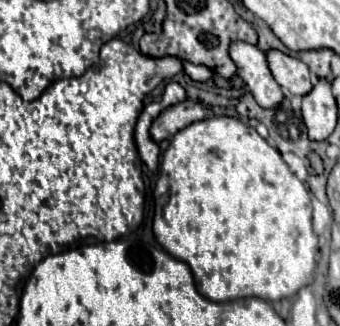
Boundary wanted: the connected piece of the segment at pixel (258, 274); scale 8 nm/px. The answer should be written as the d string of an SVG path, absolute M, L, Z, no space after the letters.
M213 115L175 133L163 155L153 197L154 236L169 255L191 267L197 291L203 297L211 301L241 297L277 301L295 295L311 283L317 257L317 235L311 227L311 197L305 185L289 171L281 153L247 123L229 115Z

